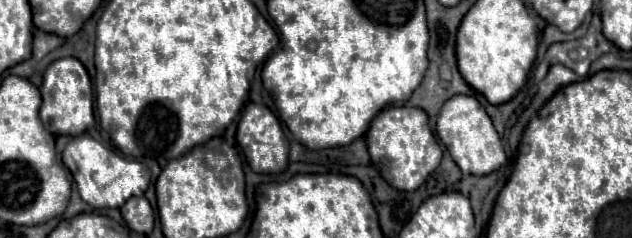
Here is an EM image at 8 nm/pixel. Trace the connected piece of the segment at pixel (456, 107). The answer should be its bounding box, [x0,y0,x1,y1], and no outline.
[436,95,506,175]

